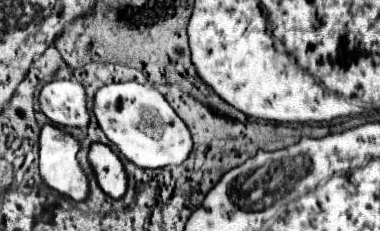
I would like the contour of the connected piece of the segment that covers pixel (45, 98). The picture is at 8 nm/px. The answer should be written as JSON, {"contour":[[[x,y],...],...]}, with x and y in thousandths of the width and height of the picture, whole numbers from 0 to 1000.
{"contour":[[[132,351],[100,411],[105,481],[158,550],[232,550],[221,377],[189,351]]]}

